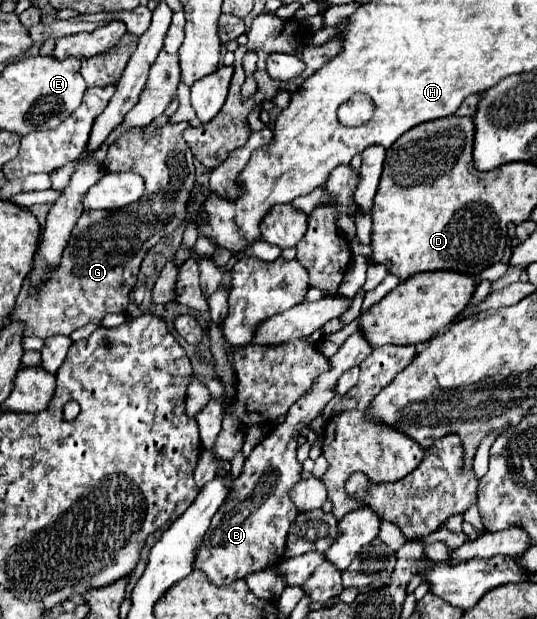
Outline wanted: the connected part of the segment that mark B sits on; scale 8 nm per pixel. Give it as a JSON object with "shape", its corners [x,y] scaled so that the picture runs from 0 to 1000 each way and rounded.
{"shape":[[[657,536],[631,562],[631,569],[613,582],[616,595],[594,604],[594,611],[587,611],[587,617],[579,620],[579,630],[572,630],[538,659],[531,682],[520,685],[505,698],[505,704],[493,704],[464,733],[449,769],[441,772],[441,779],[434,779],[430,798],[397,834],[378,879],[367,889],[363,918],[382,924],[397,943],[430,943],[434,937],[445,937],[464,924],[501,918],[527,901],[534,856],[553,834],[549,814],[538,805],[538,792],[561,775],[561,750],[549,740],[553,704],[605,659],[605,653],[620,640],[628,640],[631,611],[650,595],[669,591],[687,572],[691,559],[676,546],[676,540]]]}

